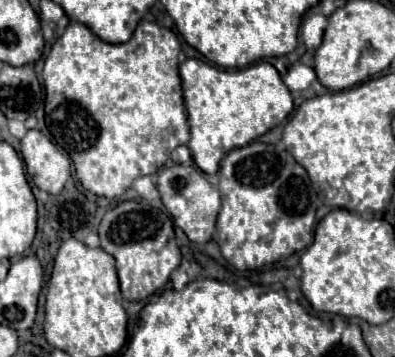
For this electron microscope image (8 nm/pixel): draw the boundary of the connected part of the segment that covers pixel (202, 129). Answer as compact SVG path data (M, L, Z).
M189 58L179 66L185 106L189 114L189 150L205 174L219 170L221 158L239 146L253 142L267 130L279 126L293 110L293 98L279 72L269 62L257 62L243 70L219 70L203 60Z

